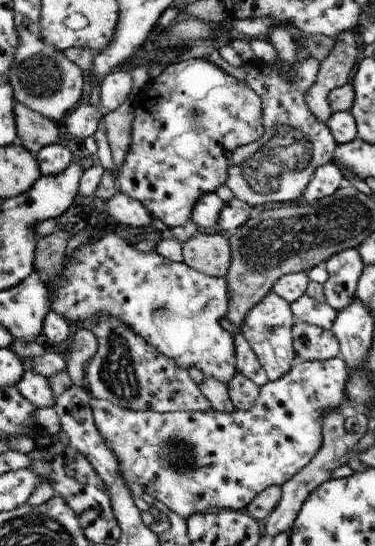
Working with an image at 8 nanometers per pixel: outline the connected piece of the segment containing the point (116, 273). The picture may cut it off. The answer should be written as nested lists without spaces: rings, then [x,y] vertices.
[[[108,234],[76,248],[72,262],[69,263],[65,256],[61,278],[54,285],[50,283],[50,286],[52,311],[66,319],[74,328],[87,327],[106,314],[123,321],[162,355],[174,360],[179,368],[188,370],[194,366],[204,373],[204,377],[215,377],[224,384],[237,372],[234,364],[234,335],[220,326],[220,319],[227,314],[229,302],[225,277],[208,277],[189,268],[185,263],[172,262],[156,251],[139,252],[134,245],[127,244],[116,234]]]

